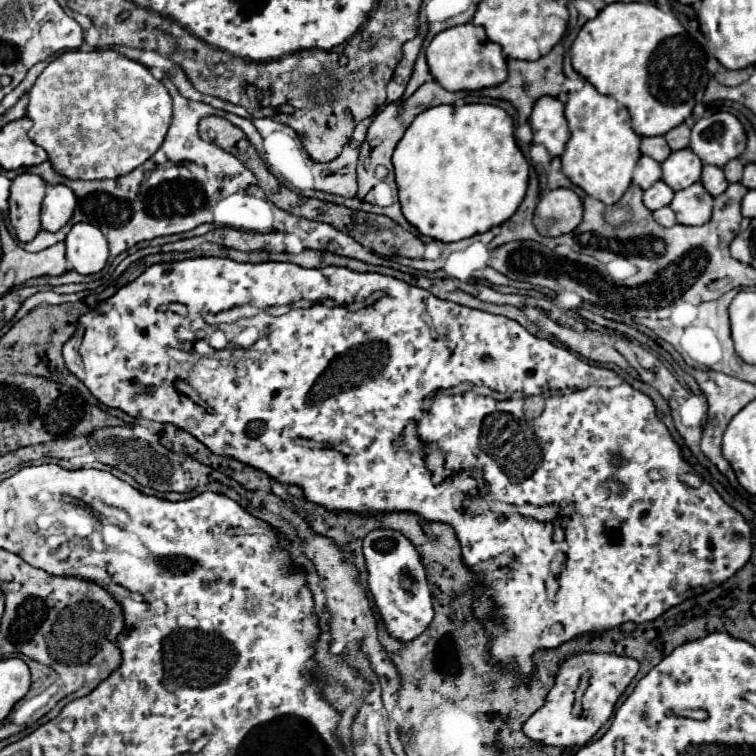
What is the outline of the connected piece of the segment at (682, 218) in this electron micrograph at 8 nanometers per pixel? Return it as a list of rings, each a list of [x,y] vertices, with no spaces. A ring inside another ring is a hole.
[[[694,183],[676,191],[670,209],[676,213],[680,225],[702,225],[712,215],[712,201],[712,195],[702,187],[702,183]]]

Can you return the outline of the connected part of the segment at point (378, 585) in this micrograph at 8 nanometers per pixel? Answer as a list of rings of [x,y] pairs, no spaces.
[[[378,529],[364,537],[364,557],[368,567],[368,589],[374,597],[374,605],[380,621],[384,623],[384,629],[394,639],[404,643],[416,639],[426,631],[434,617],[432,597],[418,551],[402,533]]]

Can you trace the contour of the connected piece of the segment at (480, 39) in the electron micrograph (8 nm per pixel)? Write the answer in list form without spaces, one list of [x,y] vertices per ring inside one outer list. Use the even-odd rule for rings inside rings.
[[[474,23],[456,25],[450,29],[440,31],[426,49],[426,59],[430,73],[434,79],[448,91],[474,91],[484,87],[500,85],[508,73],[506,73],[506,57],[502,55],[502,47],[498,43],[492,43],[482,27],[476,27]]]

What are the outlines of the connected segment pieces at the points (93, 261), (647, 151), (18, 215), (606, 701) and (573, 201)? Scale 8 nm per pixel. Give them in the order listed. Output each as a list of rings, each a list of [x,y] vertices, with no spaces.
[[[76,223],[66,235],[66,259],[82,275],[98,273],[108,259],[108,243],[98,227]]]
[[[642,137],[640,151],[642,151],[642,155],[648,155],[660,163],[670,155],[670,147],[664,137]]]
[[[22,173],[10,187],[10,223],[18,241],[30,243],[40,231],[40,203],[46,193],[46,181],[32,173]]]
[[[576,655],[560,665],[546,703],[524,723],[524,735],[546,745],[584,745],[610,719],[618,697],[638,673],[638,661],[620,655]]]
[[[552,189],[540,197],[534,211],[534,227],[544,237],[570,233],[582,221],[582,201],[572,189]]]

